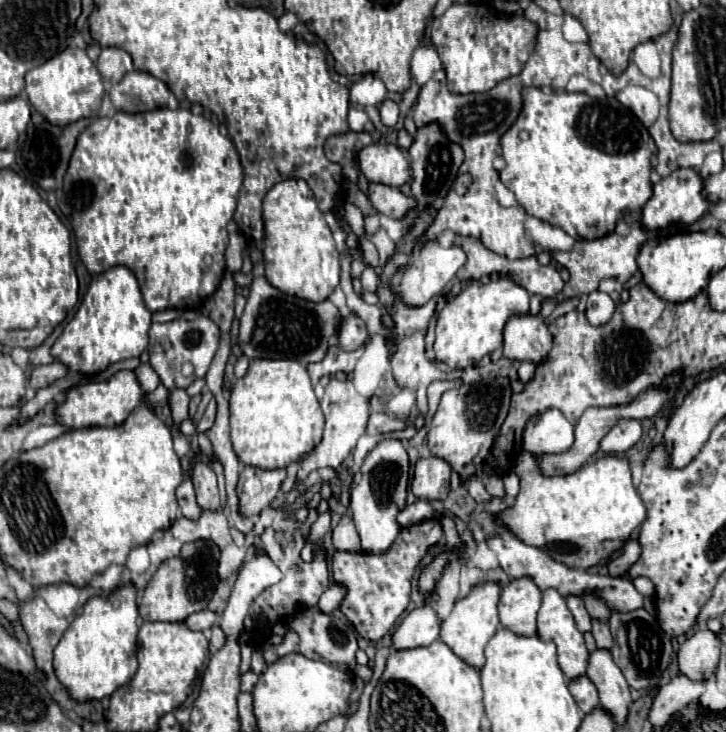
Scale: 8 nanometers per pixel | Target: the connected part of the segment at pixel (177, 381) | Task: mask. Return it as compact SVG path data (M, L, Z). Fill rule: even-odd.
M185 312L181 318L165 324L151 324L149 328L149 364L159 374L163 386L167 390L175 388L187 388L193 380L205 378L209 364L217 352L219 346L219 328L217 324L201 316L197 312ZM189 362L193 366L193 374L183 374L183 364Z

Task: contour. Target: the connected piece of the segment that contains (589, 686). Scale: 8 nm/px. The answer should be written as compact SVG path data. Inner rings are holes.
M579 676L569 680L569 692L573 694L577 706L589 714L597 704L599 704L599 694L597 694L597 686L593 686L593 682L587 676Z

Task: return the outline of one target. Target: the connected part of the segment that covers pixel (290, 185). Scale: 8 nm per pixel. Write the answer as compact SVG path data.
M291 178L275 184L263 200L263 220L263 258L267 280L289 296L297 296L311 302L327 300L327 296L339 284L341 254L307 182Z

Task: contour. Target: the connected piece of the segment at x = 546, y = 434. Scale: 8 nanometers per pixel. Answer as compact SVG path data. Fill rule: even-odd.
M543 410L529 418L523 432L523 448L537 454L565 452L573 444L571 422L561 414L561 410Z

